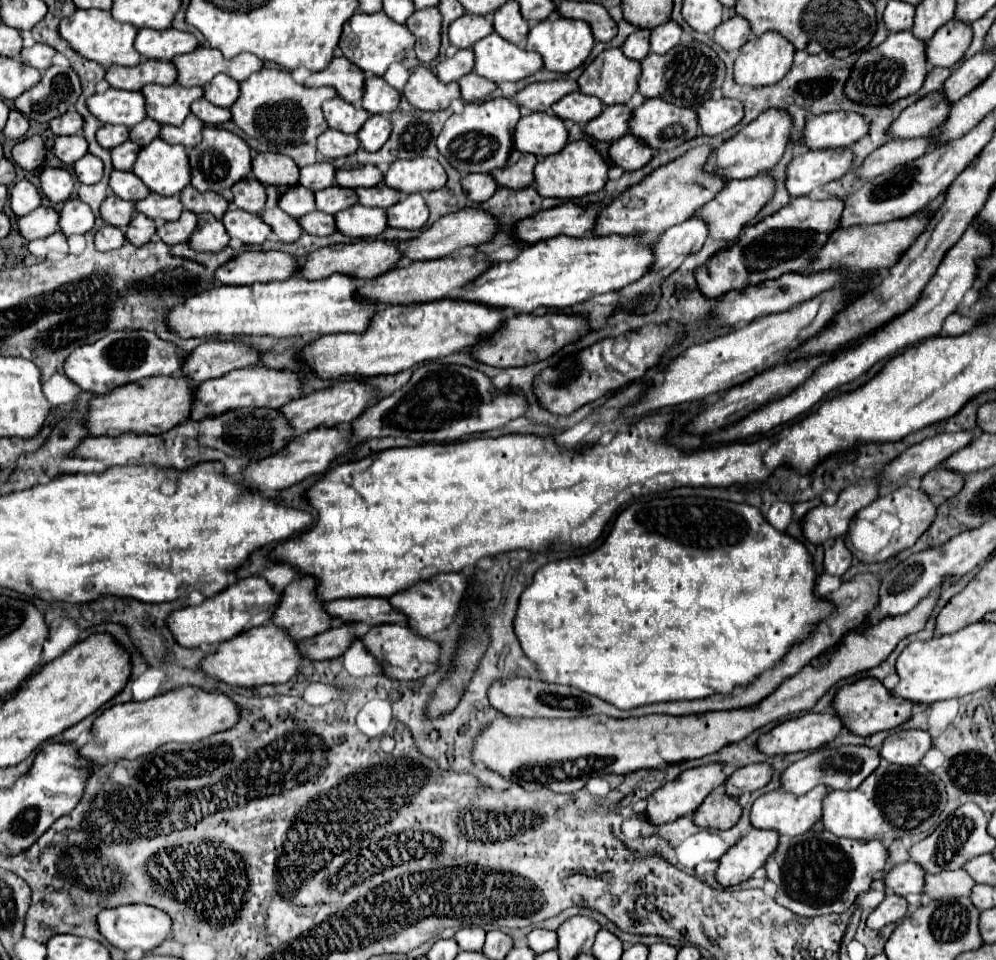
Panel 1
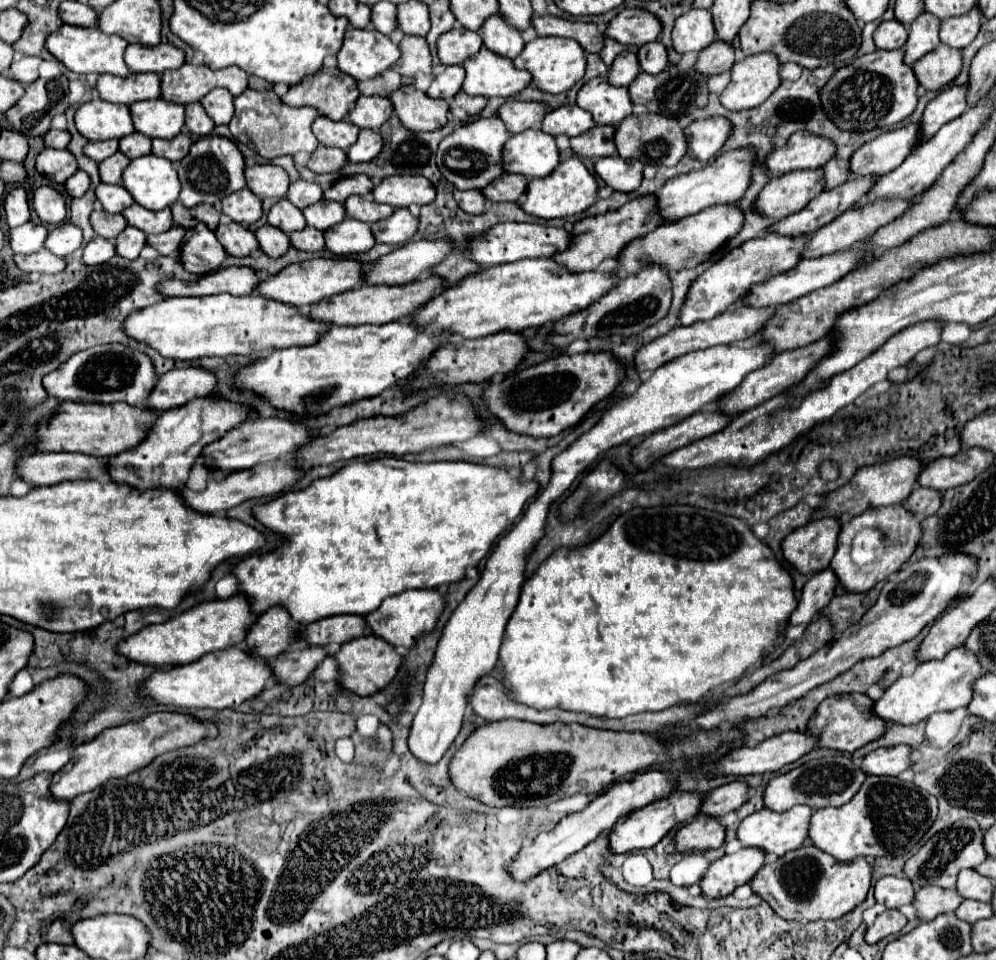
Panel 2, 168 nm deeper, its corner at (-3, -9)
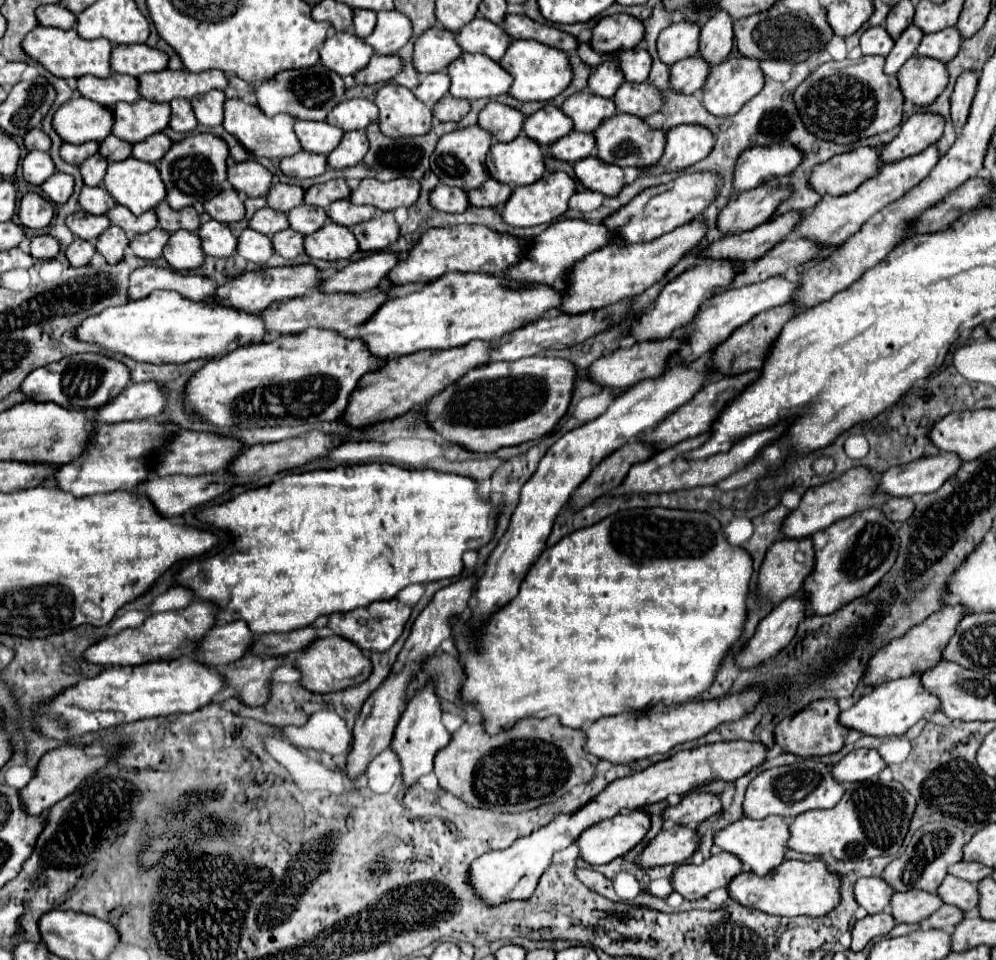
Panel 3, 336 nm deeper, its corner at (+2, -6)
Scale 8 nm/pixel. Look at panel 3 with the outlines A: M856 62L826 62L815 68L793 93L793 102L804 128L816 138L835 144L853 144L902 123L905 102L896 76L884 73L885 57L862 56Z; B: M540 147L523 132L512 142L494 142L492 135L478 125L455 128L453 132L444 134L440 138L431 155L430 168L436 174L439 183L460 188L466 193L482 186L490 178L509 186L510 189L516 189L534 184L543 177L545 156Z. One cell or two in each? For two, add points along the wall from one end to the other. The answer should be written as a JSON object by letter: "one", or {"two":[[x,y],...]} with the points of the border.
{"A":"one","B":{"two":[[493,141],[484,158],[484,164],[491,177]]}}

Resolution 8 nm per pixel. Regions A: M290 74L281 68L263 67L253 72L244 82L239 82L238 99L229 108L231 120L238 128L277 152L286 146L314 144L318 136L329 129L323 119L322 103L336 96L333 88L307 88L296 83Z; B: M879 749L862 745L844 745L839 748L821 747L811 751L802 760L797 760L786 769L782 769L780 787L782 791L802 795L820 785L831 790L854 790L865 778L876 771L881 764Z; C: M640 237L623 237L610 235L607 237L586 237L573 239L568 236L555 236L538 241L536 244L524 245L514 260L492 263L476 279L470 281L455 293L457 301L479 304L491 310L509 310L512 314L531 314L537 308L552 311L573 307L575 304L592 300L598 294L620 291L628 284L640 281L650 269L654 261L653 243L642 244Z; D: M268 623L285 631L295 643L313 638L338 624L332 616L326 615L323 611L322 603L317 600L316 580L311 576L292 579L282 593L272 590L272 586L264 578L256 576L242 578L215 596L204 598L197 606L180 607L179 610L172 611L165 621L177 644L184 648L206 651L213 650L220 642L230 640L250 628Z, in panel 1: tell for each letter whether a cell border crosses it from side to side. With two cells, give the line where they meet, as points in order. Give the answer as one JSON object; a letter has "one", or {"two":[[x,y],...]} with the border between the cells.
{"A":"one","B":"one","C":"one","D":{"two":[[281,593],[270,614],[270,622]]}}

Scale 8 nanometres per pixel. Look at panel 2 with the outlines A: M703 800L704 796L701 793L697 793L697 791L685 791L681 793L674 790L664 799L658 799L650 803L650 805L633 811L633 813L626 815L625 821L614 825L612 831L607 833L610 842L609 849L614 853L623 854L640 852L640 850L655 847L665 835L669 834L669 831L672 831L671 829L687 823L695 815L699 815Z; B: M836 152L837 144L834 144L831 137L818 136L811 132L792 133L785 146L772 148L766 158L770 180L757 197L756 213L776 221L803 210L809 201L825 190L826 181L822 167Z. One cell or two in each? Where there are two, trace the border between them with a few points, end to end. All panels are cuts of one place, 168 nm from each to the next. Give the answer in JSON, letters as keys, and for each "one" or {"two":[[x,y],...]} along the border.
{"A":"one","B":{"two":[[821,168],[817,166],[815,168],[795,169],[770,178]]}}

